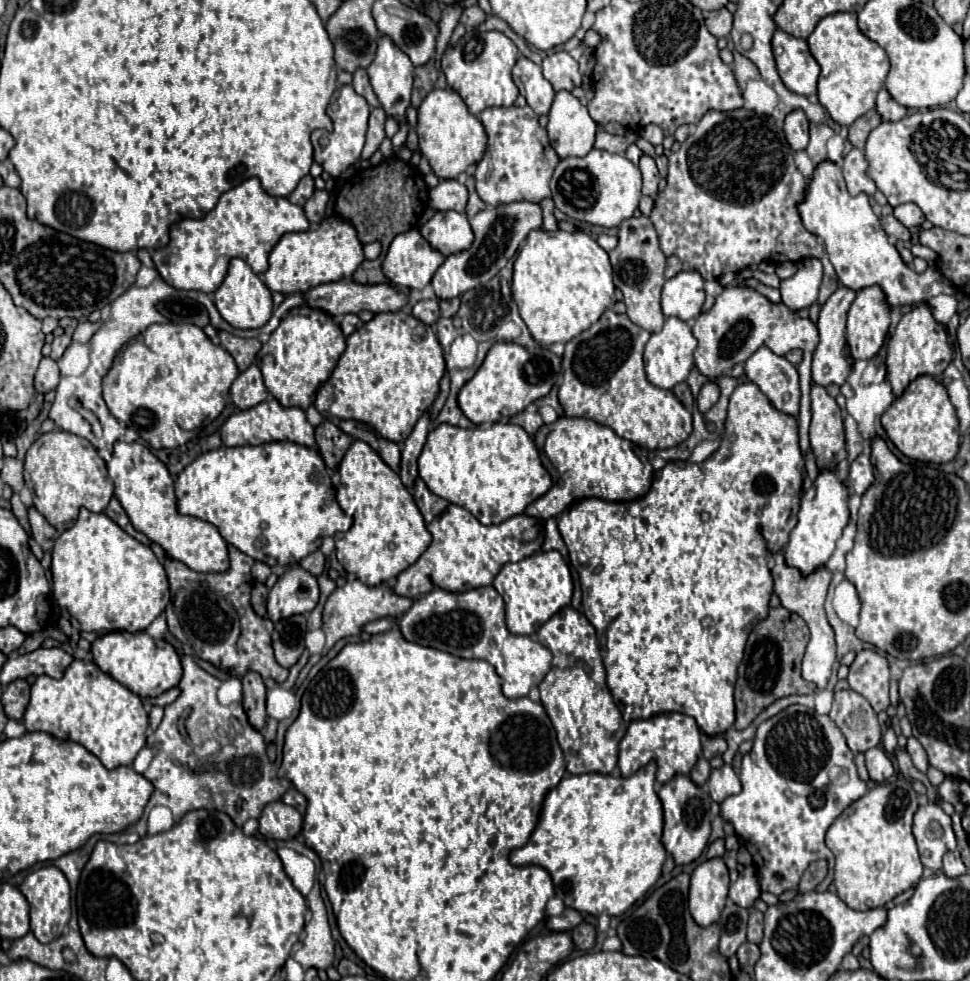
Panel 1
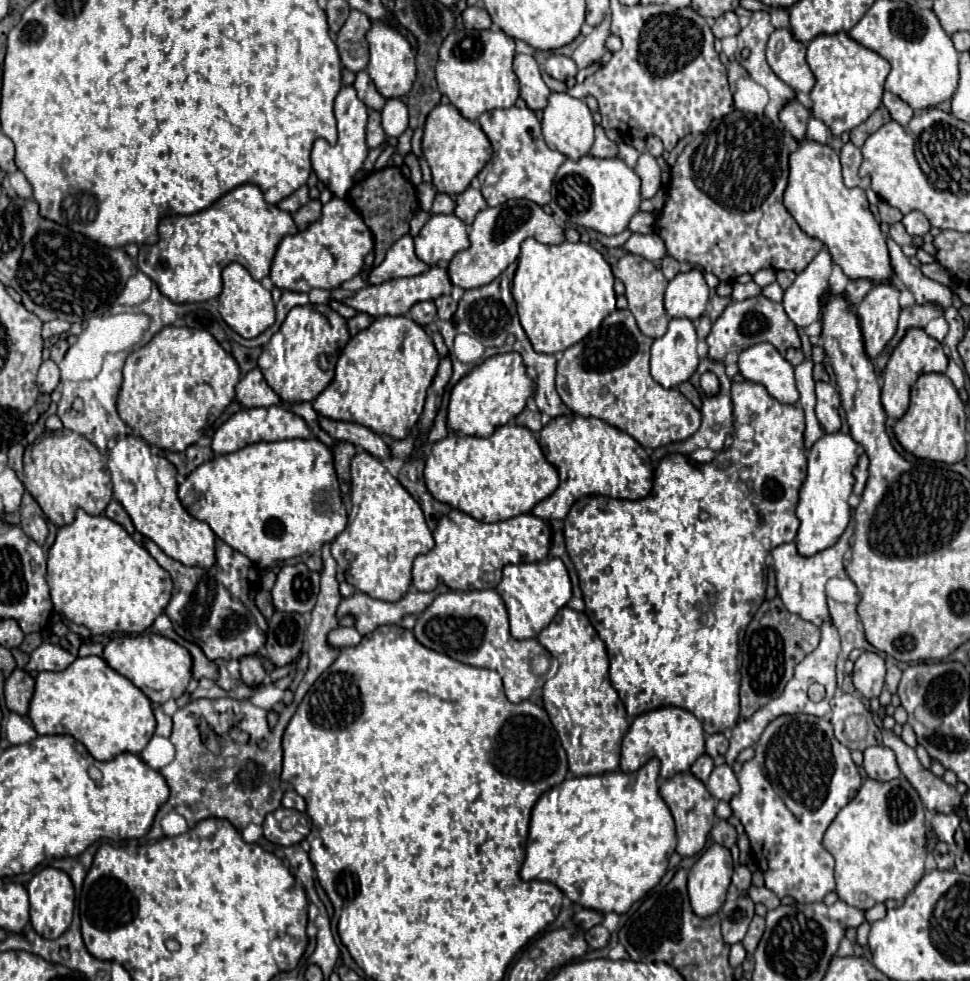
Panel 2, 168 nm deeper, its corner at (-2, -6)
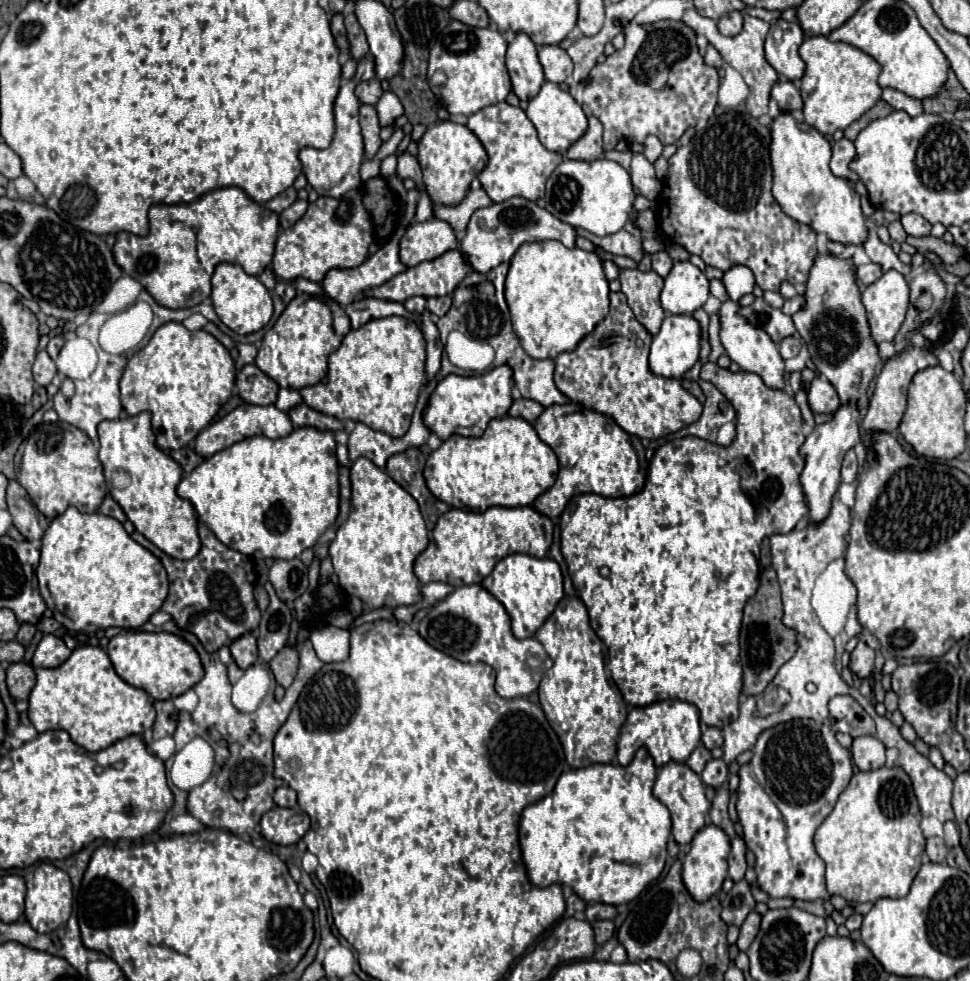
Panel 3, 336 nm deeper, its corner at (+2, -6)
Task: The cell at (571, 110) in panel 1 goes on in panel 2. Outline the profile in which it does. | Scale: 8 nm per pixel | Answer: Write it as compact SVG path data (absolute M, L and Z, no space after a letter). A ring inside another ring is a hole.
M552 92L548 98L548 106L544 108L544 118L542 118L542 134L548 144L548 148L562 152L570 160L580 160L586 156L592 148L594 142L594 120L592 112L586 106L584 100L572 98L570 94L558 94Z

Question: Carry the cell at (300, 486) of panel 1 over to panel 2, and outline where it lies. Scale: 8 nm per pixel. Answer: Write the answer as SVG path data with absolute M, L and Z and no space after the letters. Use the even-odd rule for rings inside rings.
M316 438L258 442L244 446L238 452L216 456L198 466L184 484L180 484L178 498L188 514L206 522L220 540L262 568L306 562L306 558L310 558L322 544L332 542L348 526L332 452Z

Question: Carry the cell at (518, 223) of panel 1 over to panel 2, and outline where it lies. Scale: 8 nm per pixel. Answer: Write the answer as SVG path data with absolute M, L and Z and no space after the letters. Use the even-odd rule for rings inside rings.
M512 200L502 206L482 210L470 226L470 248L458 252L448 262L446 270L450 284L460 286L462 290L490 284L508 268L508 264L518 258L520 244L530 236L534 236L542 244L560 244L564 240L564 230L554 220L554 216L546 214L538 204L528 200Z

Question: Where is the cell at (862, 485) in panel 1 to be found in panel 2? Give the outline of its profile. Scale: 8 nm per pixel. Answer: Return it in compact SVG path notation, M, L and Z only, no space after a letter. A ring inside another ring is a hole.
M862 454L858 458L858 464L856 464L856 470L854 470L854 478L856 478L856 484L854 484L854 494L862 494L864 492L864 486L866 486L866 480L868 480L868 456Z

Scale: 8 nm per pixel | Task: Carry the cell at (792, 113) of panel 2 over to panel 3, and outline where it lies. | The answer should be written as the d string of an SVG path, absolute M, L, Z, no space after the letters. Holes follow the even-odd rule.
M778 80L772 86L772 98L776 98L776 102L778 102L782 112L792 112L792 110L800 110L802 108L800 90L790 80Z

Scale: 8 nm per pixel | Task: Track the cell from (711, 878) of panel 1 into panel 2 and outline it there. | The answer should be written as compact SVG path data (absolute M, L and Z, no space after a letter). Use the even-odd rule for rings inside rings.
M712 844L696 860L696 864L688 874L688 892L690 892L692 910L700 918L708 918L722 908L732 872L734 872L734 862L724 846Z

